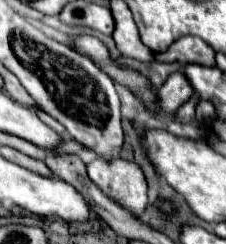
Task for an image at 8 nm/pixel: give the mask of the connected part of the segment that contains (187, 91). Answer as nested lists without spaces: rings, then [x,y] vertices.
[[[173,72],[167,82],[159,88],[159,106],[161,110],[167,110],[167,112],[175,112],[191,94],[193,94],[193,86],[189,84],[189,80],[185,78],[183,72]]]

